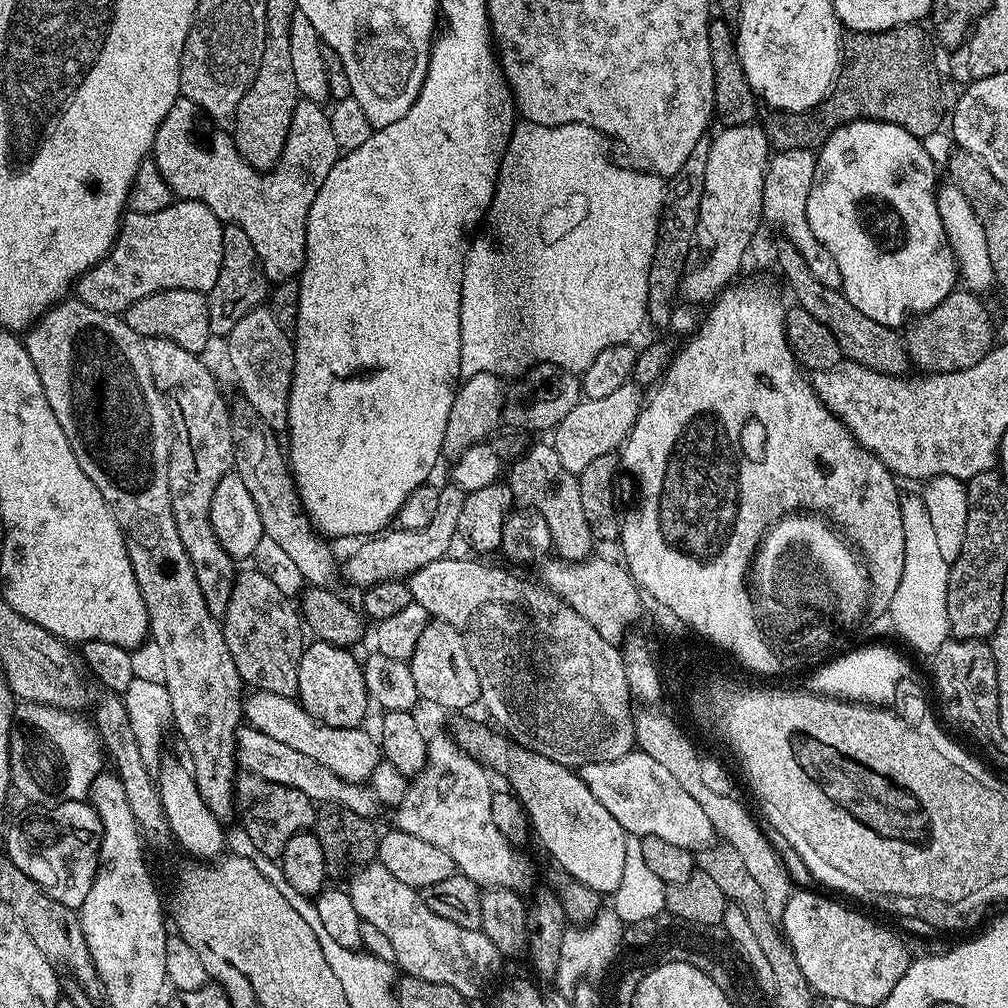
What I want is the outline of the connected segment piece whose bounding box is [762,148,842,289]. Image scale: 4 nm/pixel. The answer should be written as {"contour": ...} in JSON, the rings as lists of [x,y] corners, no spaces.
{"contour":[[[792,149],[785,152],[777,151],[769,159],[768,167],[764,170],[764,189],[762,202],[764,203],[764,220],[772,223],[789,245],[796,248],[798,254],[806,260],[810,274],[822,282],[822,286],[842,289],[842,273],[838,270],[838,262],[814,238],[814,230],[810,230],[810,222],[806,218],[806,198],[810,198],[810,186],[816,177],[817,153],[813,149]]]}

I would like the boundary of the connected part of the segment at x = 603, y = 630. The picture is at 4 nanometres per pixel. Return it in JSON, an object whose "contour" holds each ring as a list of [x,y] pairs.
{"contour":[[[559,558],[545,559],[539,579],[549,592],[566,601],[578,614],[582,614],[582,618],[586,618],[586,622],[590,622],[590,626],[594,626],[594,630],[602,634],[602,638],[619,645],[625,639],[624,631],[640,616],[642,592],[623,563],[596,559],[575,562]]]}

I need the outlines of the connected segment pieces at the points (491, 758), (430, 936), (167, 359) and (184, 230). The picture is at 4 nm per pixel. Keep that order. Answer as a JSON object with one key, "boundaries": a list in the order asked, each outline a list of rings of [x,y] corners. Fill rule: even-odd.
{"boundaries":[[[[460,720],[454,731],[456,744],[468,756],[473,756],[485,769],[497,772],[508,779],[507,787],[511,789],[520,800],[520,804],[527,810],[531,831],[540,839],[540,844],[556,859],[558,867],[564,871],[565,877],[577,880],[585,884],[590,890],[601,894],[615,894],[622,882],[622,865],[626,860],[626,838],[629,833],[624,827],[590,794],[581,777],[569,768],[567,764],[559,764],[550,758],[546,758],[541,752],[532,752],[529,748],[523,748],[521,744],[513,744],[511,739],[503,731],[495,727],[487,728],[484,724],[475,724],[472,720]]],[[[378,862],[355,869],[346,891],[361,920],[378,926],[394,946],[396,964],[405,974],[423,981],[439,982],[455,988],[465,1000],[474,1002],[495,980],[502,966],[500,952],[481,930],[463,928],[430,910],[419,891],[398,882],[386,866]]],[[[153,336],[145,343],[146,358],[150,358],[150,374],[154,378],[154,386],[164,395],[168,409],[172,415],[172,447],[168,449],[168,485],[170,486],[170,506],[174,514],[174,522],[178,526],[178,534],[182,538],[182,546],[186,546],[186,554],[194,566],[194,578],[198,578],[198,586],[202,590],[202,599],[206,602],[206,610],[218,618],[226,614],[226,606],[230,602],[230,590],[238,575],[238,564],[222,550],[222,544],[214,535],[210,526],[210,498],[214,498],[214,490],[218,482],[228,472],[233,471],[233,452],[235,442],[232,439],[233,413],[228,410],[212,372],[200,361],[201,357],[190,350],[182,350],[178,342],[170,342],[161,336]]],[[[177,199],[158,214],[142,214],[132,210],[120,221],[120,232],[112,243],[108,255],[101,258],[93,268],[87,268],[74,285],[75,299],[94,310],[122,314],[138,298],[146,298],[162,290],[194,290],[207,293],[218,282],[218,270],[222,270],[222,234],[224,224],[206,206],[197,200]]]]}

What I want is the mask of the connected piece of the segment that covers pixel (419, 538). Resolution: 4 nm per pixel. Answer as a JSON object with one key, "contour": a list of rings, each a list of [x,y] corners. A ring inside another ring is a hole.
{"contour":[[[448,482],[440,488],[438,494],[438,506],[440,510],[434,514],[434,518],[429,524],[423,525],[422,530],[413,530],[410,528],[393,527],[391,530],[385,530],[371,538],[365,539],[364,544],[360,544],[345,560],[342,560],[342,576],[352,584],[357,584],[360,590],[374,586],[378,582],[395,580],[397,578],[407,578],[414,575],[422,566],[430,566],[430,562],[438,562],[449,555],[452,548],[452,539],[455,541],[458,536],[458,517],[462,514],[462,502],[466,493],[458,487],[457,484]]]}

